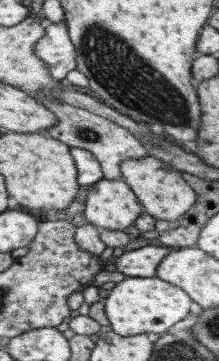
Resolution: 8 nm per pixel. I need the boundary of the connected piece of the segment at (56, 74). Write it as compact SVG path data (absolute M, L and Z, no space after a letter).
M64 20L58 23L45 22L44 35L33 48L50 75L60 81L66 74L75 70L75 49L66 32Z

